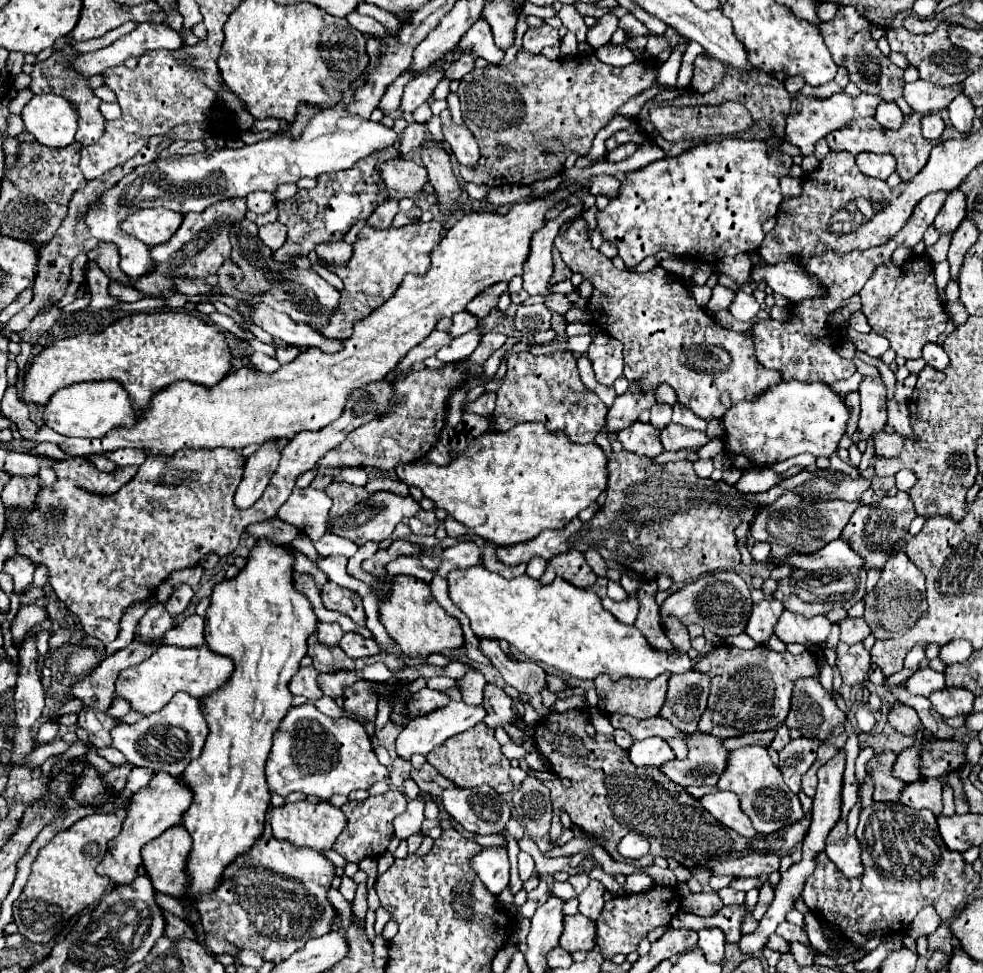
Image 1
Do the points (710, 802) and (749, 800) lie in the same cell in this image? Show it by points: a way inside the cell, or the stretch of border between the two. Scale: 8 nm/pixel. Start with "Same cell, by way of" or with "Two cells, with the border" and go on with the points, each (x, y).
Two cells, with the border (719, 790), (729, 791), (737, 795), (741, 810), (748, 815), (759, 836)

